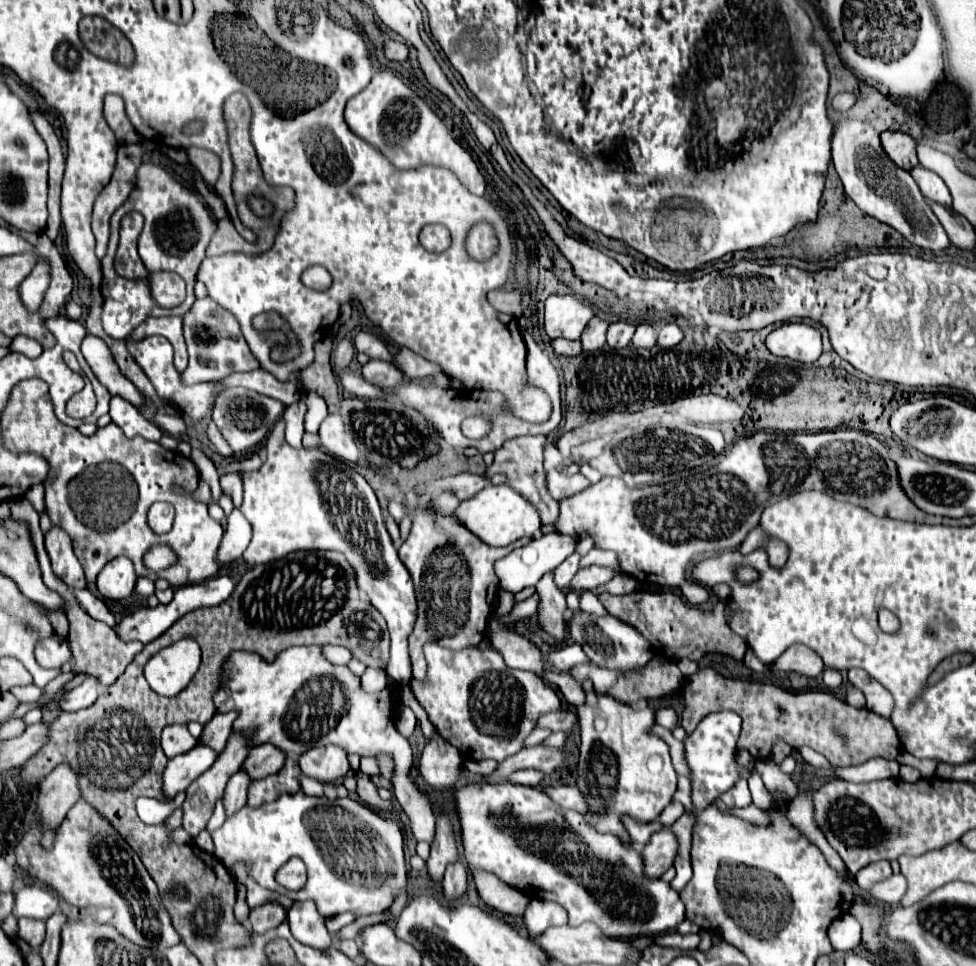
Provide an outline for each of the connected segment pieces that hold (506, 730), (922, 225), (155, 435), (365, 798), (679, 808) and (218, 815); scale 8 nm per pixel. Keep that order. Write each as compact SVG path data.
M426 644L424 648L428 660L426 680L410 680L414 698L426 710L430 722L440 732L444 740L456 746L464 758L484 760L492 758L502 762L508 756L514 756L522 748L522 740L534 730L534 724L542 712L558 710L562 706L556 690L544 684L534 672L512 670L504 664L502 656L496 650L448 650L438 644Z
M840 120L832 136L832 160L846 194L864 214L876 218L882 224L888 224L890 228L900 232L912 246L932 252L950 248L950 240L940 220L934 216L932 208L922 196L918 184L906 170L896 168L896 164L884 156L880 146L880 134L874 132L870 124L858 120Z
M114 396L110 400L108 414L110 414L112 422L116 422L128 438L134 438L136 434L142 434L146 440L152 440L152 442L158 442L162 438L162 430L156 424L142 418L140 412L120 396Z
M358 778L358 790L356 790L356 798L362 800L362 804L370 804L370 808L378 808L378 812L388 812L392 810L392 802L382 800L376 792L376 786L366 778Z
M672 802L666 810L662 810L660 822L662 822L664 826L672 826L672 822L676 822L682 814L684 814L684 806L682 806L680 802Z
M220 800L220 802L216 804L216 810L214 810L214 814L212 814L206 830L212 834L216 828L220 828L220 826L224 824L224 820L226 820L226 816L224 816L224 808L222 808L222 800Z

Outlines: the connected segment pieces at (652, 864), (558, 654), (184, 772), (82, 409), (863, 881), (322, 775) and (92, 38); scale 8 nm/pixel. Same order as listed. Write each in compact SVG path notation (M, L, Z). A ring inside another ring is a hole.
M670 828L654 832L648 844L642 848L646 876L660 878L674 864L676 848L678 848L678 842L676 842L676 836L670 832Z
M568 644L568 646L552 652L552 654L548 656L548 660L550 660L550 664L552 664L558 672L568 672L572 666L576 666L576 664L580 664L580 662L588 662L586 654L582 652L582 646L578 646L578 644Z
M196 746L190 752L168 760L164 776L162 776L162 792L166 798L174 800L176 794L184 792L192 780L196 780L202 772L206 772L216 760L216 752L206 746Z
M86 380L86 386L68 400L66 412L74 418L86 418L94 412L94 408L96 408L96 396L94 396L90 380Z
M878 860L878 862L872 862L872 864L864 866L862 870L858 870L854 878L856 878L856 882L858 882L858 886L860 886L862 890L868 890L874 882L888 878L890 872L892 872L890 862L888 862L888 860Z
M328 744L322 748L312 748L300 758L300 768L306 776L322 782L332 784L344 778L350 770L348 756L336 744Z
M84 18L80 22L80 40L98 58L132 66L134 50L126 36L104 18Z

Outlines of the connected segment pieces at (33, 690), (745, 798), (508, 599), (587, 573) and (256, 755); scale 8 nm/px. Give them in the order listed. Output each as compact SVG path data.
M30 684L30 686L14 686L10 692L12 692L22 704L24 704L24 702L36 702L36 700L42 696L42 690L40 690L38 686L34 686L34 684Z
M738 778L738 780L734 782L734 786L730 788L730 792L724 792L720 800L722 800L724 804L728 804L728 806L738 806L738 808L744 808L744 806L752 804L746 778Z
M502 590L498 592L498 604L496 604L496 612L498 612L498 614L508 614L514 604L516 604L516 602L514 602L514 596L512 596L512 594L502 592Z
M588 566L580 570L568 584L568 590L582 592L582 590L596 590L602 584L610 582L616 576L616 572L608 566Z
M262 744L262 746L250 748L240 770L246 772L250 780L260 780L264 776L278 772L284 764L284 758L286 758L284 752L278 752L278 748L274 748L272 744Z

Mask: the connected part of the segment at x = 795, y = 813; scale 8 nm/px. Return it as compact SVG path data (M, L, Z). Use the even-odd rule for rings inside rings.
M804 788L804 792L788 806L788 812L786 816L790 818L790 824L794 824L794 828L800 830L802 836L806 836L810 840L810 844L814 844L822 854L824 858L828 860L828 864L836 870L836 874L846 880L850 878L848 876L848 868L846 864L842 862L842 858L838 856L838 852L828 844L828 840L822 836L820 828L814 824L814 808L812 808L812 800L810 800L810 788Z

